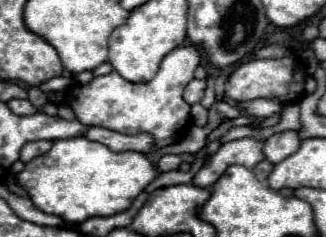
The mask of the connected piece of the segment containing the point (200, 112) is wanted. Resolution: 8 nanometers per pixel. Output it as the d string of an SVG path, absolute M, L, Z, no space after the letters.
M200 103L191 106L191 118L195 125L205 126L208 122L208 112Z

